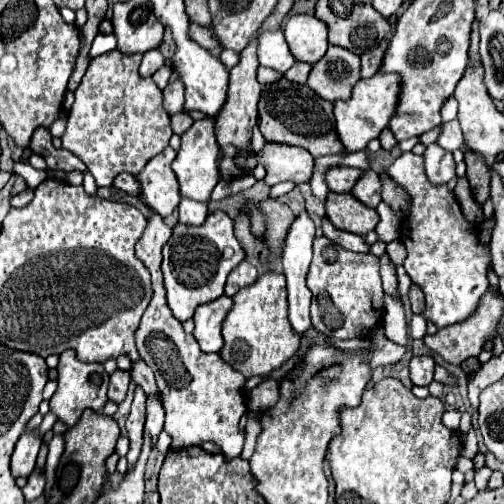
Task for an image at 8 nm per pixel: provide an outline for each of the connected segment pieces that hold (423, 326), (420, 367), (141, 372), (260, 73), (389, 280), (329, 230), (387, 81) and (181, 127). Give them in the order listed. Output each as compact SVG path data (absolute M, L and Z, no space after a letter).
M415 314L411 324L409 324L409 332L413 338L425 338L427 334L427 320L421 314Z
M413 356L409 362L409 378L415 386L429 386L433 380L435 362L431 356Z
M143 360L133 362L131 378L133 378L133 382L135 382L135 384L141 384L141 388L145 390L145 394L147 394L147 396L153 396L153 398L161 400L159 390L157 390L157 384L155 384L155 378L153 378L153 370L151 370Z
M263 66L257 68L257 80L259 80L259 84L273 84L277 78L281 78L281 76L277 72L273 72L271 68L263 68Z
M387 254L381 256L381 278L383 278L383 290L385 294L401 300L397 290L397 276L395 276L395 264L389 260Z
M323 218L323 234L325 234L331 242L343 246L345 250L351 250L351 252L365 252L365 254L371 252L371 246L365 242L363 236L357 236L357 234L351 234L351 232L343 232L343 230L337 230L327 218Z
M375 74L371 78L359 80L351 92L349 100L337 100L333 102L333 114L335 114L335 128L337 136L341 138L341 144L345 148L343 154L365 150L369 140L377 138L381 130L389 124L391 116L395 114L397 94L401 90L401 78L395 74Z
M186 112L177 113L171 116L170 121L171 121L171 128L173 130L173 133L180 136L185 131L187 131L194 122L191 116Z

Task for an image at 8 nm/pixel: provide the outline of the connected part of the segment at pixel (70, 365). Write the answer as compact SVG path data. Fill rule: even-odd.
M63 352L59 360L59 378L57 378L57 390L53 398L49 400L51 412L63 420L69 428L73 428L81 414L89 408L95 412L101 412L105 402L107 402L107 384L109 384L109 374L105 372L103 364L85 364L77 360L75 352Z

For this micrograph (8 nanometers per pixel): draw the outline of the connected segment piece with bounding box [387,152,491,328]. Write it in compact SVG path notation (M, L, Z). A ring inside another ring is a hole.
M405 152L387 168L387 174L399 188L415 190L399 240L407 250L403 268L407 270L411 282L417 284L425 294L427 306L423 316L437 328L463 322L477 310L481 296L489 288L489 252L479 242L475 226L463 218L459 202L447 184L429 184L423 168L423 156Z

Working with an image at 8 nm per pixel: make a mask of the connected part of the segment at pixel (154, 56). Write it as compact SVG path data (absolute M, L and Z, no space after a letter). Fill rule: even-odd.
M155 48L155 50L149 50L149 52L143 54L143 62L141 62L139 74L141 74L141 76L151 76L151 74L157 72L163 64L165 64L163 54L161 54L157 48Z

